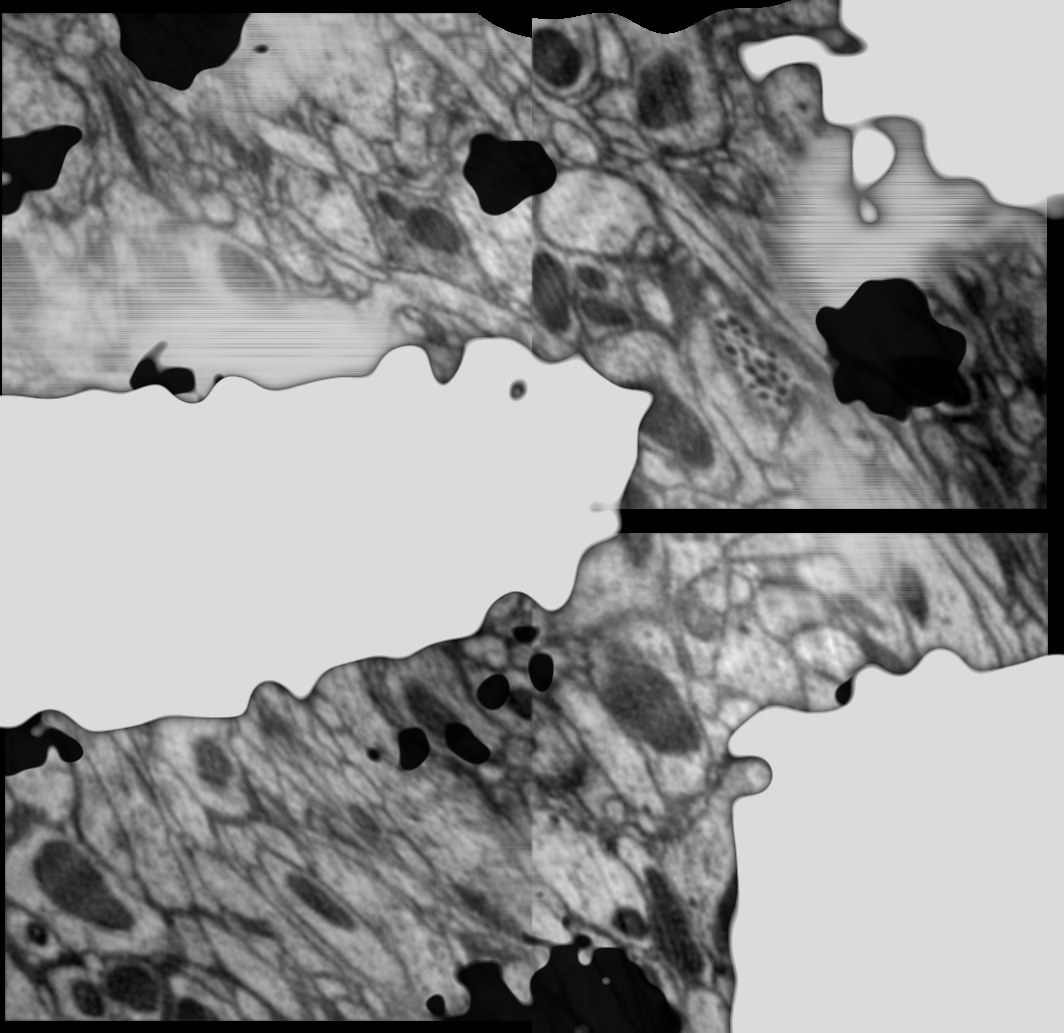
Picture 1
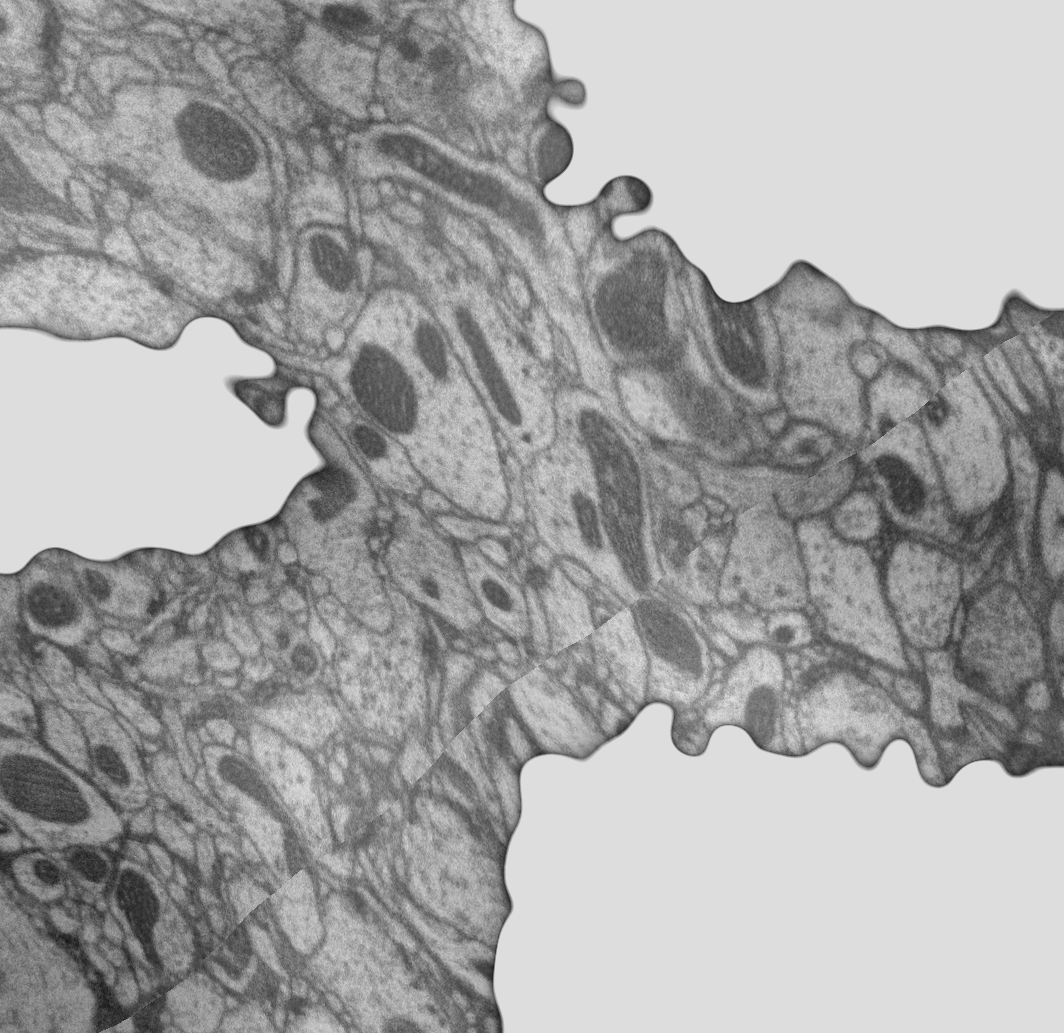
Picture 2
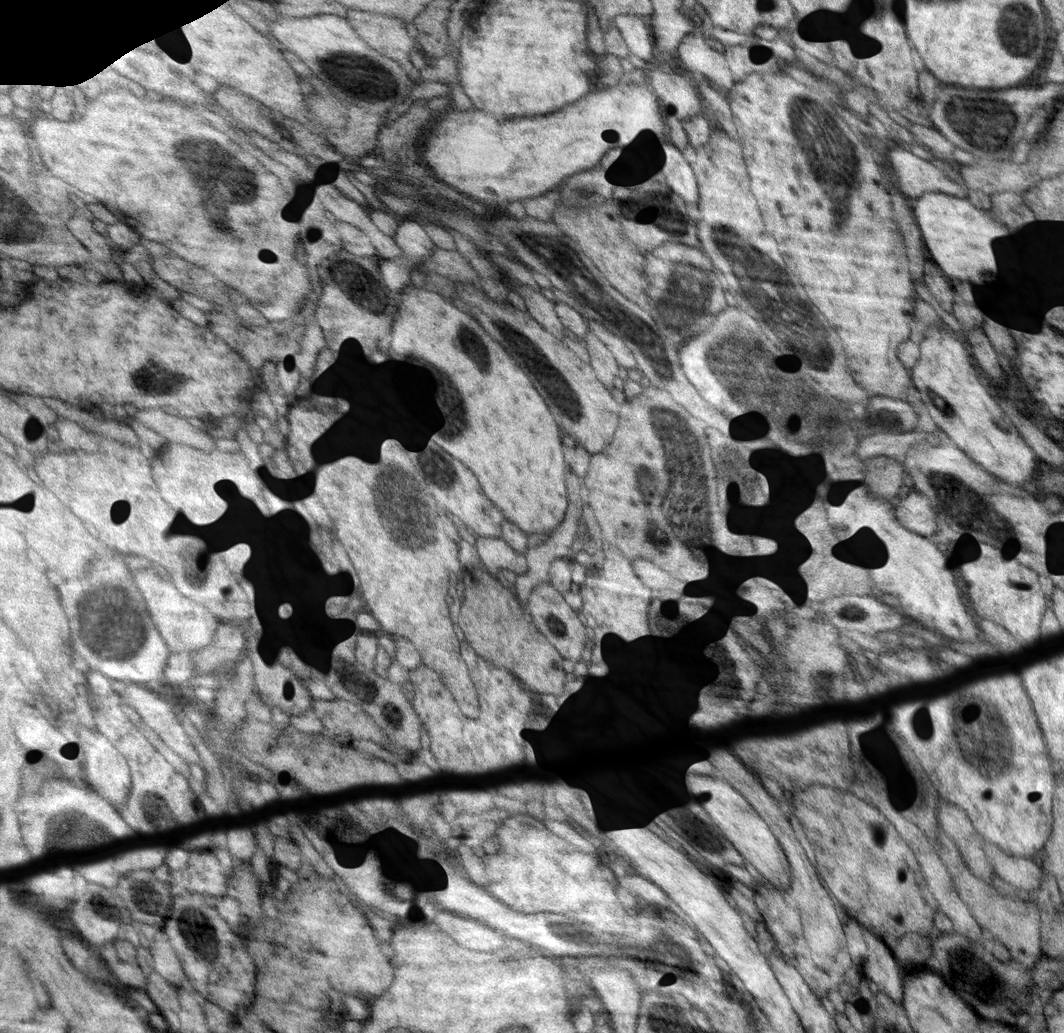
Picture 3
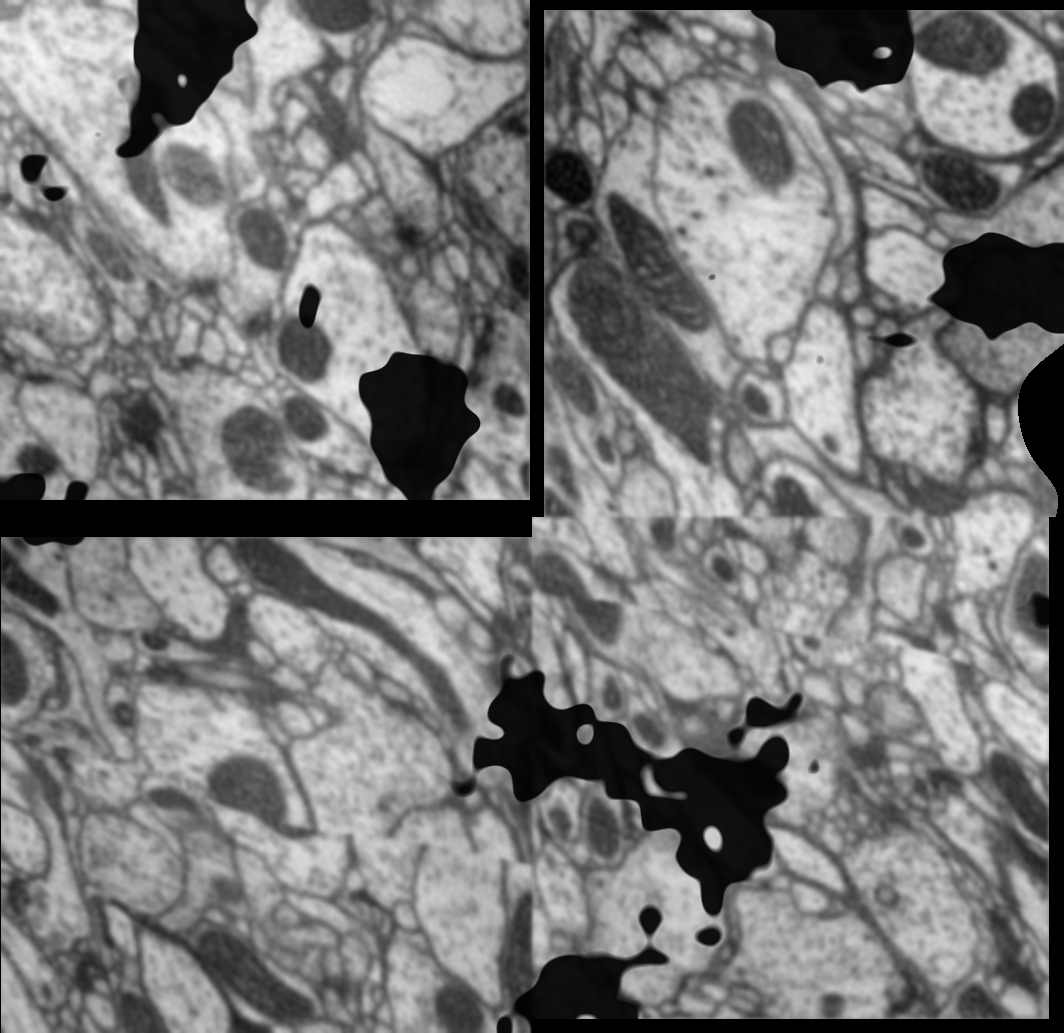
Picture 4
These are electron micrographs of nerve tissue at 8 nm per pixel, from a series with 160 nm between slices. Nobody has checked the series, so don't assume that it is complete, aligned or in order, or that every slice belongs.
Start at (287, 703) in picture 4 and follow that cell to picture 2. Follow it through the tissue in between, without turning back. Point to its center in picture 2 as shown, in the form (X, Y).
(911, 692)

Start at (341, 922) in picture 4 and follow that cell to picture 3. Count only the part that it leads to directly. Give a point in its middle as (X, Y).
(1018, 874)

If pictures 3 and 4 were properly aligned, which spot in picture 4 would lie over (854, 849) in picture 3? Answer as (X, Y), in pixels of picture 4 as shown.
(124, 859)

